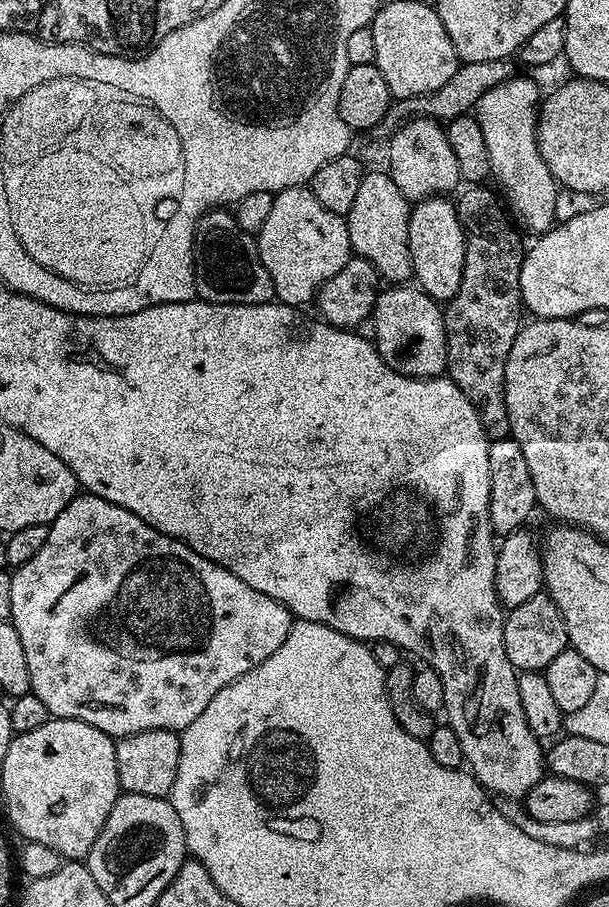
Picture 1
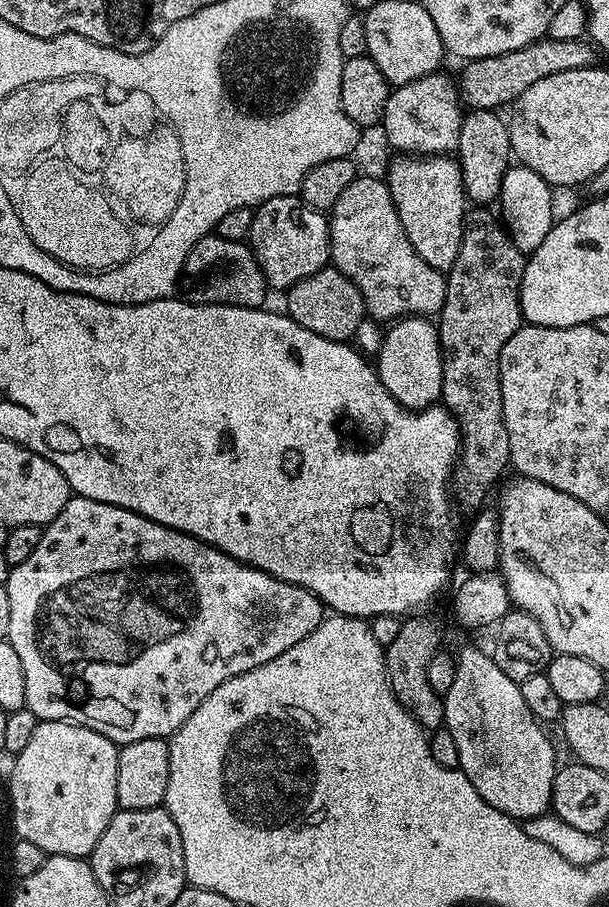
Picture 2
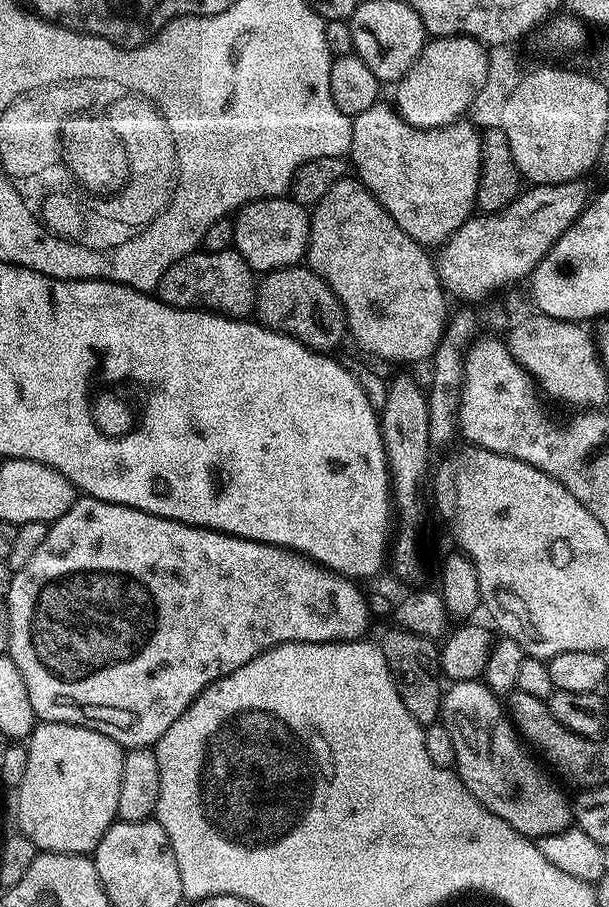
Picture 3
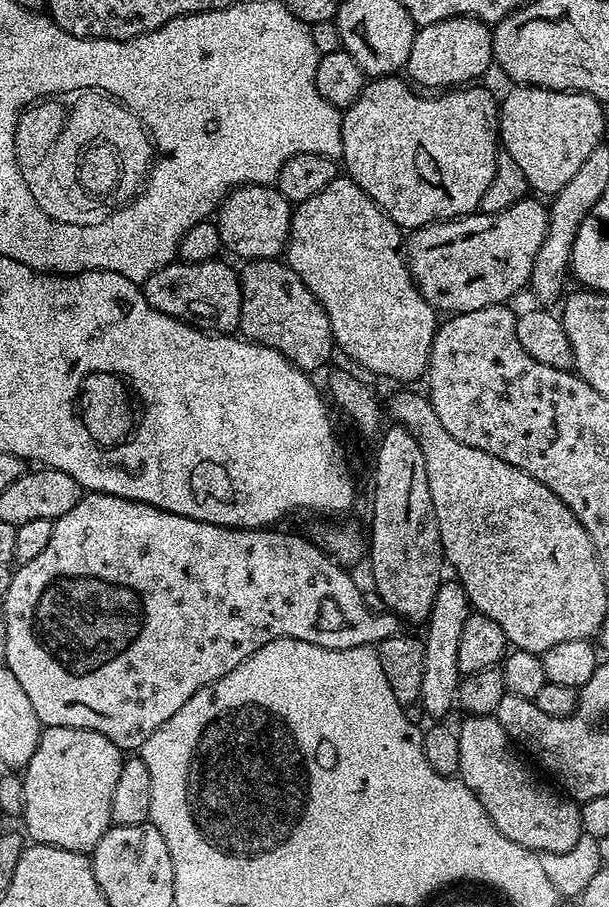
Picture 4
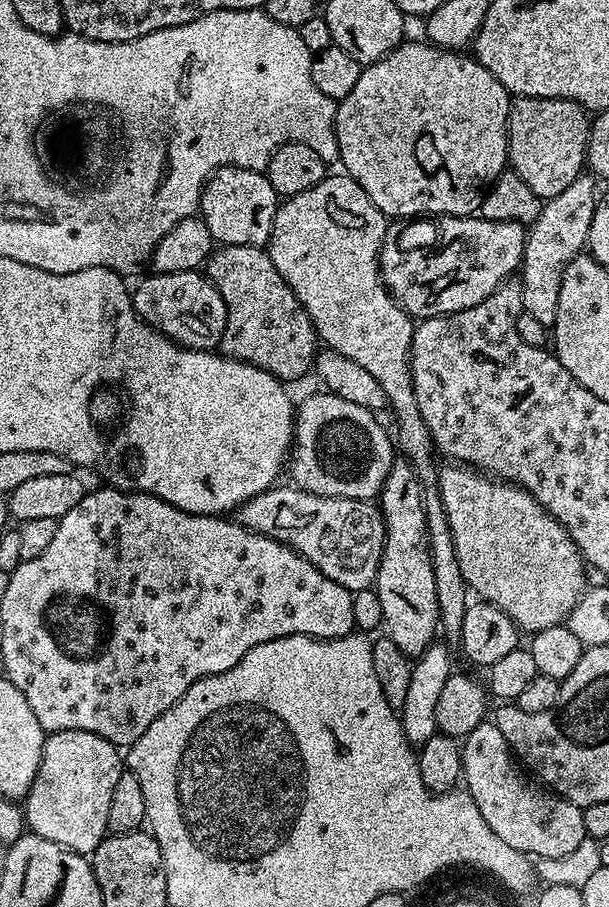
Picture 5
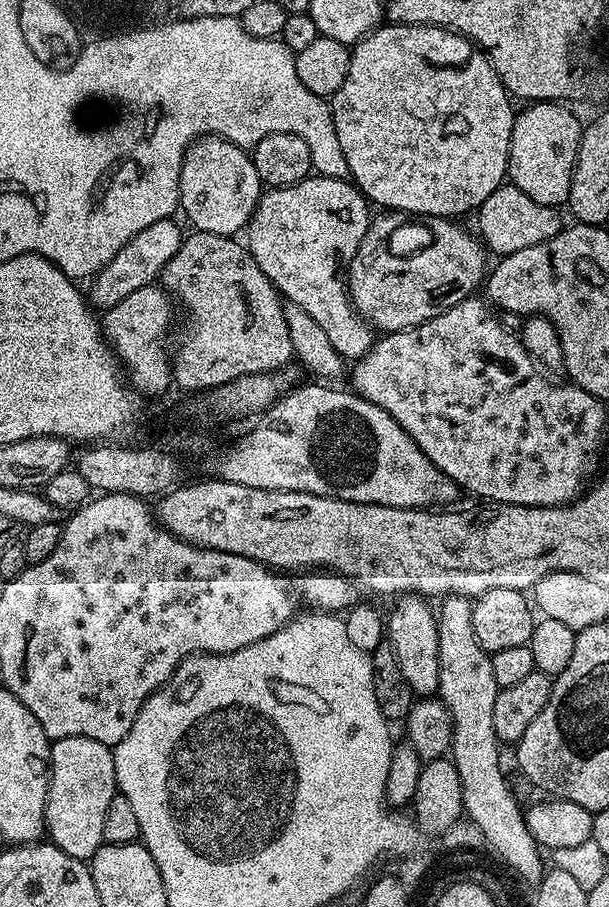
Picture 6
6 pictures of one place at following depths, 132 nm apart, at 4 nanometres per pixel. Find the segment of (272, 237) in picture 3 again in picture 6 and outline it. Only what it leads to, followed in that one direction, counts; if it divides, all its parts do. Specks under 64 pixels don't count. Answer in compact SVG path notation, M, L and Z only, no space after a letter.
M213 135L197 136L188 145L180 171L179 209L188 215L195 231L230 237L243 233L252 221L261 195L258 170L254 170L252 157L245 149Z

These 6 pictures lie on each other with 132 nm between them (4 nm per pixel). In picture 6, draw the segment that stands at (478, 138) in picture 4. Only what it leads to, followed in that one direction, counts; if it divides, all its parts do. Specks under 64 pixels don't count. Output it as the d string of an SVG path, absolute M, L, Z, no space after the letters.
M387 22L381 23L380 27L375 28L373 32L362 37L360 41L351 49L352 57L350 58L350 70L346 82L342 82L342 86L330 98L330 107L332 110L332 121L334 122L334 134L338 134L338 142L342 145L342 154L346 157L346 166L351 179L354 181L357 188L364 193L365 197L373 205L381 204L381 209L395 210L397 212L407 212L415 214L417 217L423 218L426 216L443 216L445 218L460 218L463 212L471 213L473 210L479 209L482 202L486 202L486 198L490 198L490 194L494 194L494 190L498 190L501 184L505 183L508 174L508 155L510 154L510 134L512 133L512 122L514 119L513 101L510 99L510 93L504 87L500 80L499 74L494 70L494 66L488 61L487 56L468 39L467 36L460 35L459 32L453 32L446 28L436 28L430 24L419 24L418 26L406 26L405 24L390 24Z

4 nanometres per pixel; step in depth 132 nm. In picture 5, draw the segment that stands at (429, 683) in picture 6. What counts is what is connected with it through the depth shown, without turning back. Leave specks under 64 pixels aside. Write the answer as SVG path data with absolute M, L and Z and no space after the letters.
M393 459L390 474L378 497L378 507L384 516L384 549L374 587L378 594L378 602L382 602L383 627L394 642L394 646L398 646L398 650L402 650L402 654L415 658L421 656L437 639L440 611L438 610L438 590L434 582L432 555L428 549L428 527L424 513L424 485L421 484L420 479L416 476L416 471L412 469L412 465L407 460Z

